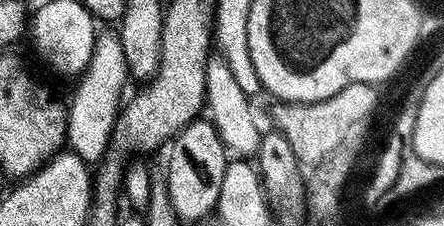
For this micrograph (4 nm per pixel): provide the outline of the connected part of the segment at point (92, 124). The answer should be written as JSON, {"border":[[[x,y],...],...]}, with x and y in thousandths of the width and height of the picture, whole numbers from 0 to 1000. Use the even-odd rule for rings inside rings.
{"border":[[[225,150],[194,314],[176,336],[169,425],[151,473],[151,633],[167,681],[178,686],[200,730],[214,730],[234,699],[236,655],[250,628],[250,580],[273,487],[268,416],[291,367],[282,235],[257,150]]]}

